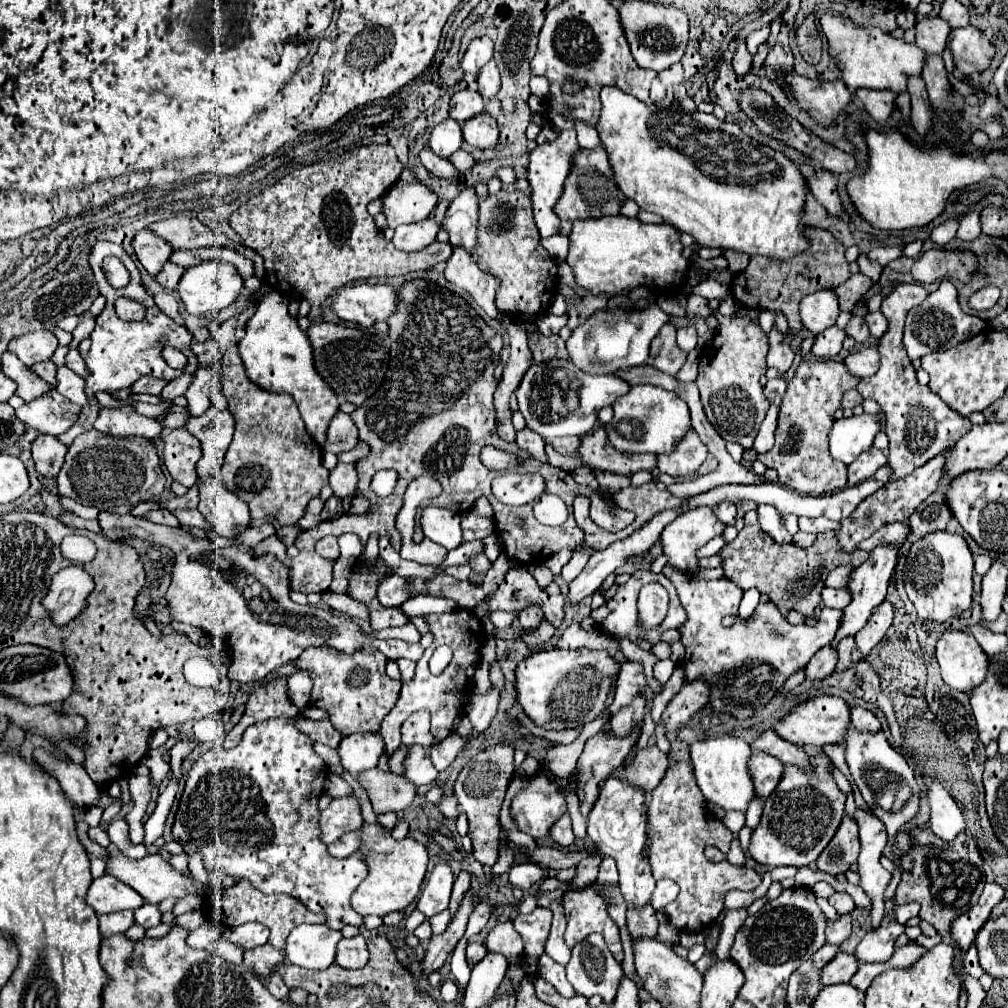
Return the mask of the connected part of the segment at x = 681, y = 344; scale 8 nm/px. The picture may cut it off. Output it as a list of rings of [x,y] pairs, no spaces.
[[[678,328],[678,348],[684,352],[694,350],[696,346],[696,330],[694,328]]]

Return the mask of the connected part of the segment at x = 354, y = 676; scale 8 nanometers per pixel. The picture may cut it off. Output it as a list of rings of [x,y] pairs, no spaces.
[[[310,646],[298,656],[296,664],[298,664],[298,668],[308,668],[312,672],[312,678],[314,678],[312,704],[328,710],[332,724],[340,732],[376,732],[380,728],[382,718],[394,708],[394,704],[398,700],[398,680],[390,680],[386,676],[386,672],[384,672],[386,658],[384,658],[384,654],[380,654],[376,650],[356,652],[350,656],[350,654],[344,654],[330,646]]]

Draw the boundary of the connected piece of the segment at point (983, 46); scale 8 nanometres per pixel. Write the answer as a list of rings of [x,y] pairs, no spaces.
[[[966,26],[950,32],[948,50],[962,74],[984,72],[994,56],[994,44],[980,34],[978,28]]]

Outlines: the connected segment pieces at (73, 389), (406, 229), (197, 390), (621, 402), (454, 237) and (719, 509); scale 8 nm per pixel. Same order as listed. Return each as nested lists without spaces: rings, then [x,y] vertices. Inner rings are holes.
[[[66,366],[58,368],[58,384],[56,384],[56,388],[60,390],[62,396],[66,396],[70,402],[78,404],[80,408],[90,406],[90,398],[86,398],[86,382],[78,374],[68,370]]]
[[[426,218],[416,224],[398,226],[392,242],[394,242],[394,246],[398,246],[398,250],[414,252],[414,250],[422,250],[422,248],[430,246],[430,242],[436,240],[436,234],[438,234],[438,226],[430,218]]]
[[[198,368],[194,372],[194,382],[190,384],[190,388],[186,390],[186,400],[188,400],[188,412],[190,416],[202,416],[208,408],[210,408],[210,400],[208,400],[208,382],[212,378],[212,370],[210,368]]]
[[[632,386],[632,390],[618,398],[614,402],[614,416],[608,424],[604,424],[604,430],[608,434],[610,444],[618,452],[626,454],[668,454],[674,452],[674,446],[682,440],[682,436],[688,434],[692,428],[690,424],[690,410],[688,404],[676,396],[674,392],[668,392],[660,386]]]
[[[466,188],[454,198],[442,226],[448,232],[452,246],[474,252],[478,244],[478,196],[474,194],[474,188]]]
[[[722,502],[722,504],[718,504],[716,508],[714,508],[714,514],[718,516],[718,520],[720,522],[724,522],[724,524],[734,524],[734,520],[736,520],[736,506],[730,502]]]

